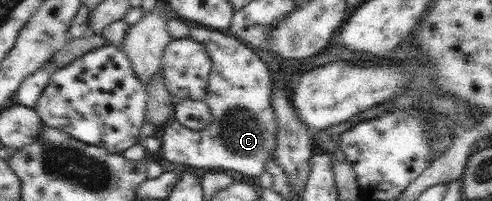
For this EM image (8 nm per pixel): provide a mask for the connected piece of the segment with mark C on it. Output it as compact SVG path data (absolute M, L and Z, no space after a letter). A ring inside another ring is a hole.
M191 26L190 37L200 42L212 58L208 89L204 102L211 109L212 123L203 130L191 130L177 122L168 121L158 137L162 142L161 153L165 160L203 170L235 170L259 178L265 170L269 156L276 151L277 123L270 101L273 80L267 63L237 37L203 26Z

